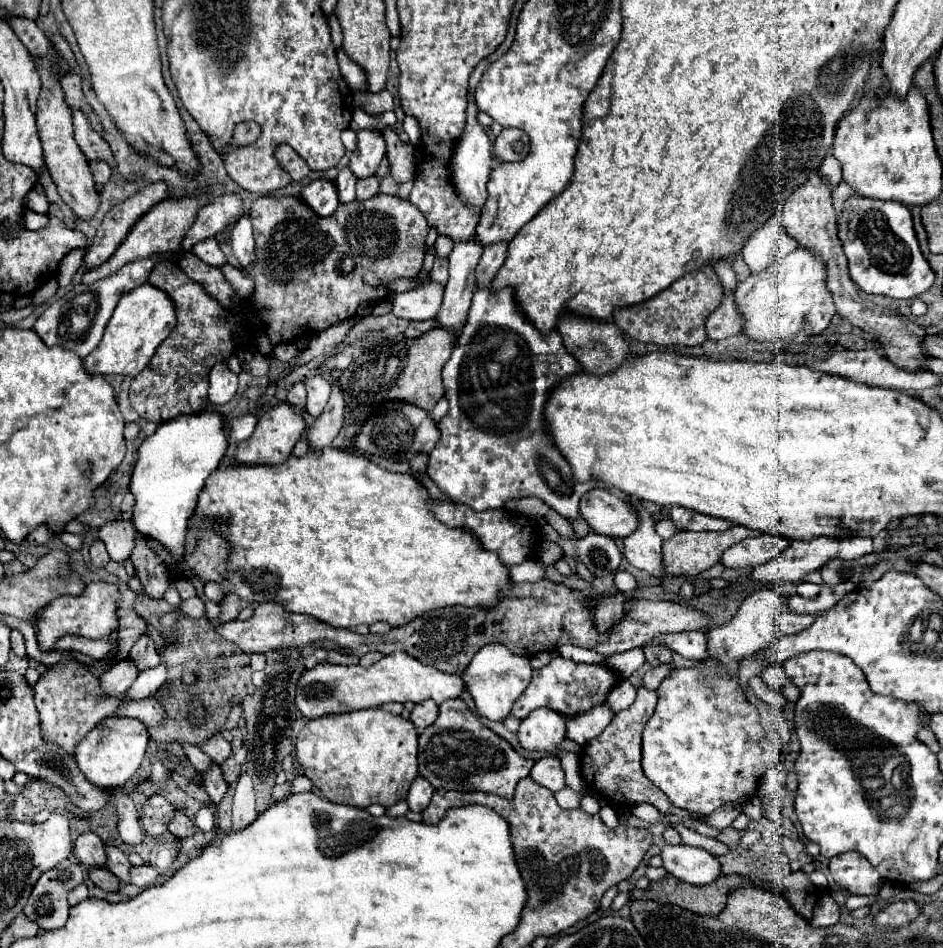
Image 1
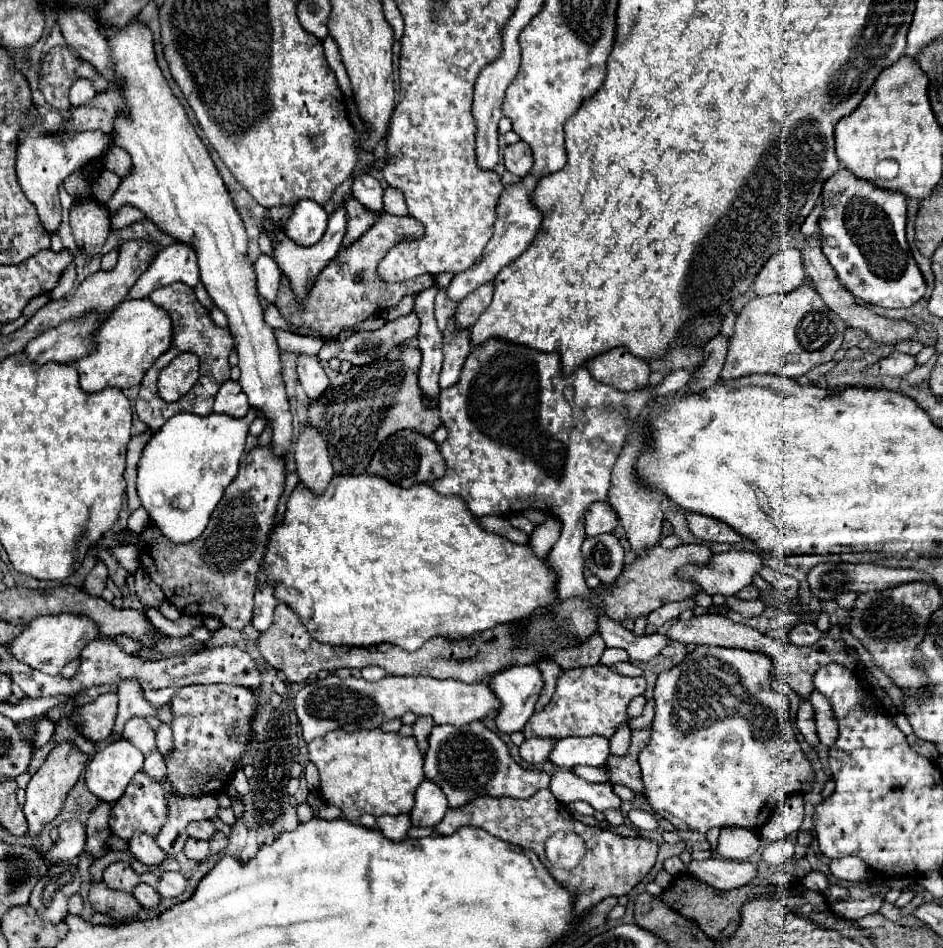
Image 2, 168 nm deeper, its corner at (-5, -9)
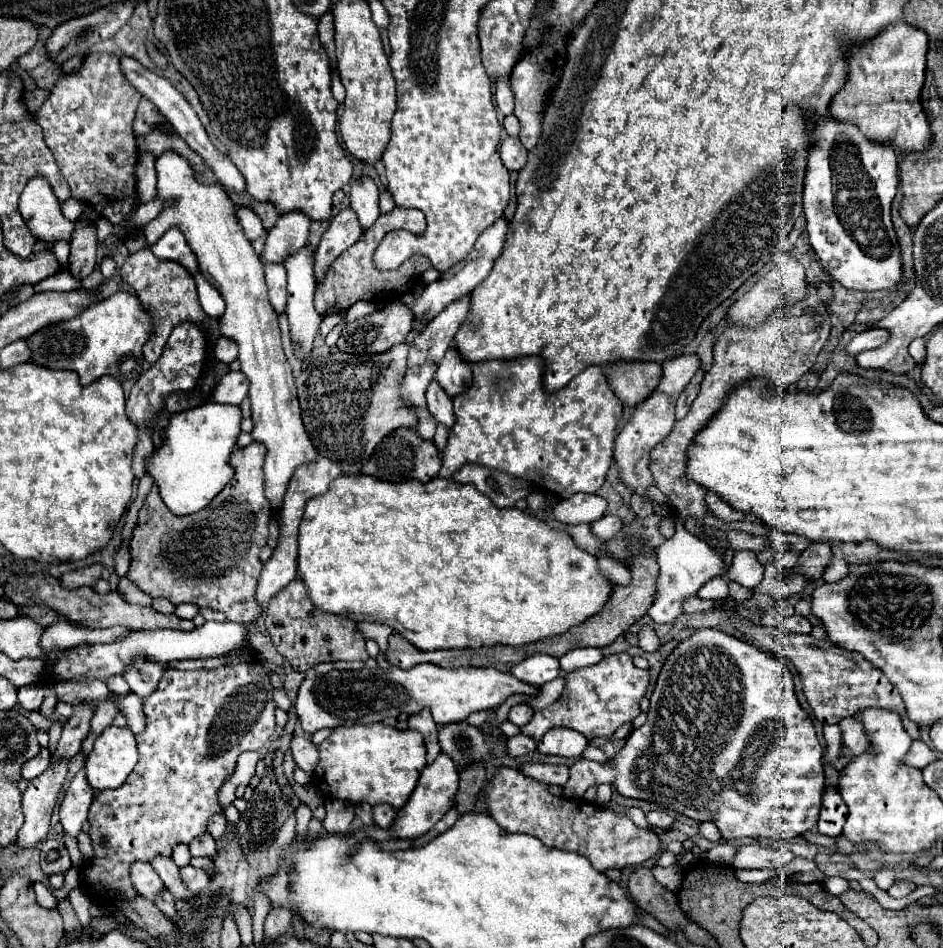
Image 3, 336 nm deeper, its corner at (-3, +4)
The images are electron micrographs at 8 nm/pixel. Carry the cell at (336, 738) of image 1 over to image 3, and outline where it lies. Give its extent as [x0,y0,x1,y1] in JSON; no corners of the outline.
[314,723,426,809]

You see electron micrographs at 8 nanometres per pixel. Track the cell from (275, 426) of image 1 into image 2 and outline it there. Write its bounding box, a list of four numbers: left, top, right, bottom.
[138,446,284,628]

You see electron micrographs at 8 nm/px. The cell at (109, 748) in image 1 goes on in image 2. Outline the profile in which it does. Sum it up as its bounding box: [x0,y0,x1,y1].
[86,738,142,802]

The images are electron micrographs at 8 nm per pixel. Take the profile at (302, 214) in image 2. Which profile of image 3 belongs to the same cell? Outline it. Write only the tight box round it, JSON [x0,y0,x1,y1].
[260,213,310,263]

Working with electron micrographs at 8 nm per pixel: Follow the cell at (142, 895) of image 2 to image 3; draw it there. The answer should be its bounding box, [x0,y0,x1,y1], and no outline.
[156,891,178,919]

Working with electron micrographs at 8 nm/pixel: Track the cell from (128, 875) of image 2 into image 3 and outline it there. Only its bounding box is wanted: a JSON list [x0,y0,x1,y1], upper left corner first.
[130,863,164,901]

